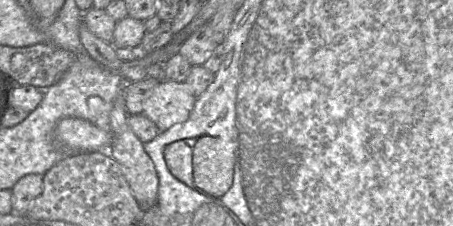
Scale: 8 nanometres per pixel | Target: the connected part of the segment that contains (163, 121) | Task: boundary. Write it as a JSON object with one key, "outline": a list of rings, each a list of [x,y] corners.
{"outline":[[[162,79],[144,101],[143,114],[162,132],[187,121],[196,98],[184,83]]]}

